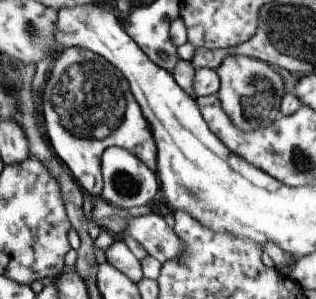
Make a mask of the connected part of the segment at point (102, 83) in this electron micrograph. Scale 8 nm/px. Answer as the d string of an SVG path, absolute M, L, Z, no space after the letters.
M63 48L50 63L46 78L39 90L42 129L55 156L67 166L73 180L85 196L99 196L102 191L100 154L107 147L121 147L133 153L153 172L156 170L156 144L151 129L140 113L140 108L130 93L128 82L122 74L103 57L84 48Z

